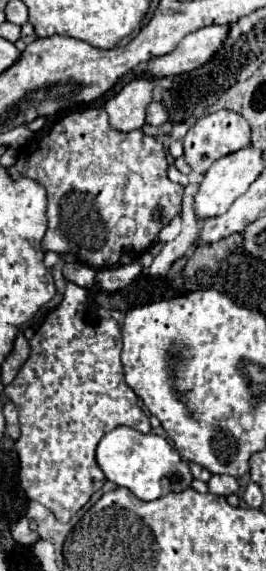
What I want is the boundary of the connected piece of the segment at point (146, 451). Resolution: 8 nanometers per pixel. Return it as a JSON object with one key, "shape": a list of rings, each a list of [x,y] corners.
{"shape":[[[115,427],[101,437],[97,445],[97,463],[105,473],[107,481],[119,487],[127,487],[143,501],[155,501],[165,497],[167,493],[183,491],[191,487],[193,479],[189,467],[181,461],[179,453],[173,451],[173,447],[163,437],[155,433],[143,435],[129,427]]]}

